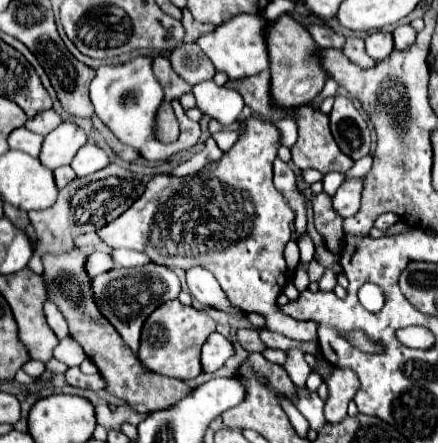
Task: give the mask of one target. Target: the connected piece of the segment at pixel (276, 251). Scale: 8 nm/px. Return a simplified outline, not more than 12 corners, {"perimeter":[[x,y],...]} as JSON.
{"perimeter":[[272,122],[222,160],[154,176],[98,234],[110,248],[216,276],[268,330],[296,212],[272,182]]}

